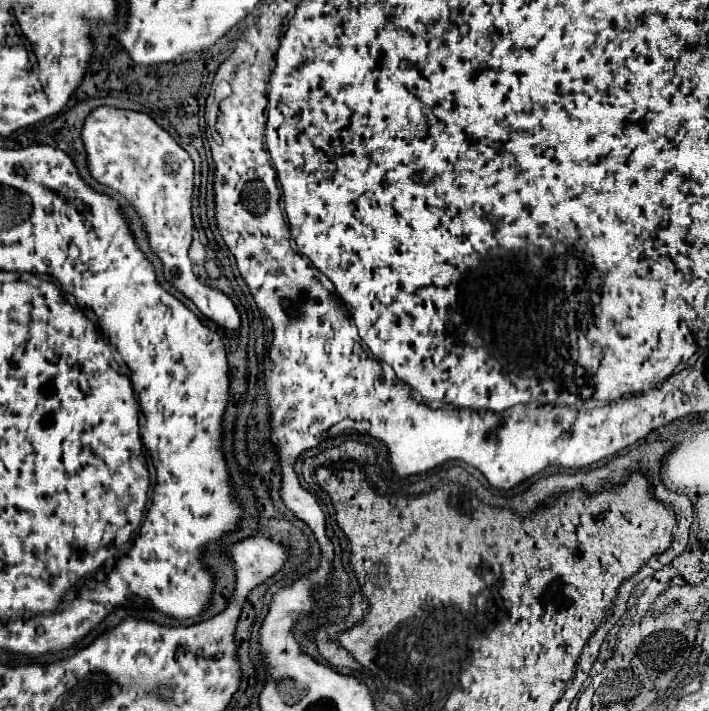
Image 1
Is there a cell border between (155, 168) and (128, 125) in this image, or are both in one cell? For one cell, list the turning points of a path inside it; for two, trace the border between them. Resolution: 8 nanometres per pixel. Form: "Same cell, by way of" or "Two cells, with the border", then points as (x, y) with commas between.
Same cell, by way of (155, 162)

